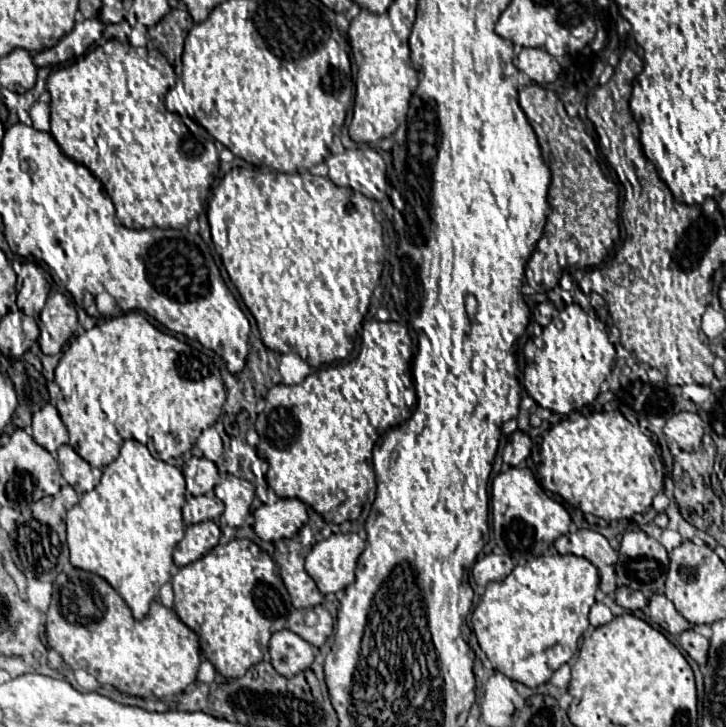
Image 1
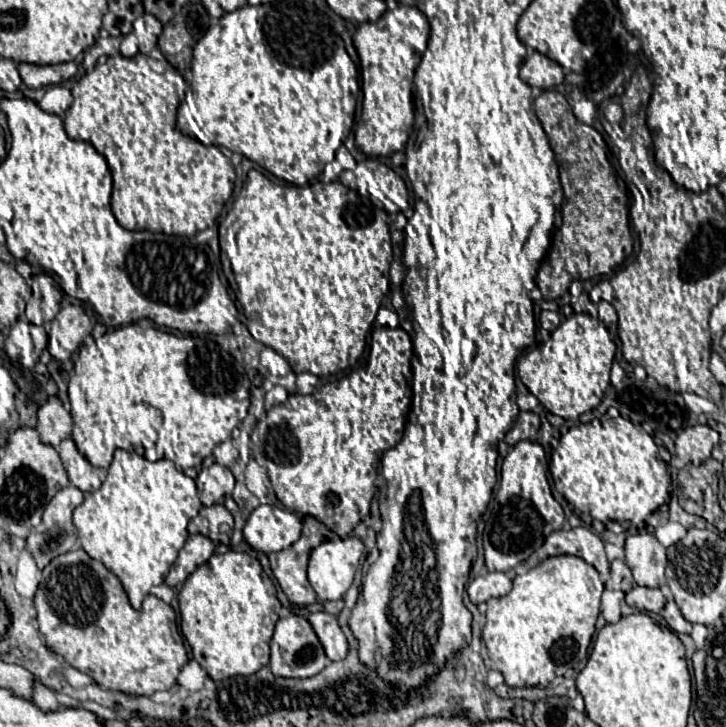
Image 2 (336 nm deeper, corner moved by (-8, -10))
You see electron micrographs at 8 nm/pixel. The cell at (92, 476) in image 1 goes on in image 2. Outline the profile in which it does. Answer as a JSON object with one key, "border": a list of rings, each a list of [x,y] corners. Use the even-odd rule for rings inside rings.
{"border":[[[63,439],[59,445],[59,455],[61,461],[67,469],[71,485],[75,485],[81,491],[97,491],[102,485],[101,477],[97,473],[97,468],[93,467],[75,447],[73,439]]]}

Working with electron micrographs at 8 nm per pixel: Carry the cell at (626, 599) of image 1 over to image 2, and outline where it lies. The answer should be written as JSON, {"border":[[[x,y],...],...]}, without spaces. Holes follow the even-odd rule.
{"border":[[[621,559],[611,561],[609,573],[611,573],[611,577],[609,577],[609,581],[607,581],[607,587],[609,587],[609,589],[619,589],[619,591],[627,593],[627,591],[635,585],[629,567],[627,567],[625,561],[621,561]]]}

